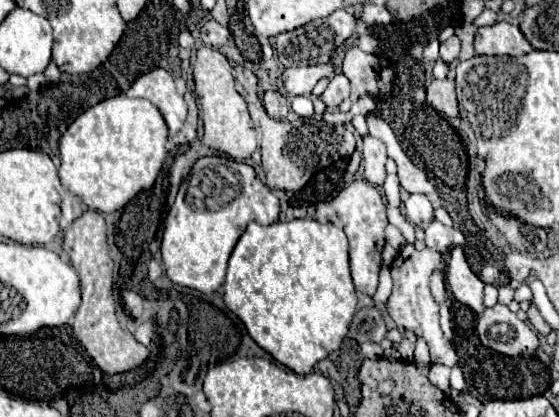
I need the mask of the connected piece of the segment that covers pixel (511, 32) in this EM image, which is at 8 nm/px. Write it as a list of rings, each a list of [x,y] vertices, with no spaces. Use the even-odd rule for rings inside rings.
[[[498,21],[490,27],[480,27],[474,37],[476,55],[512,55],[520,57],[532,51],[530,43],[520,33],[518,25]]]

